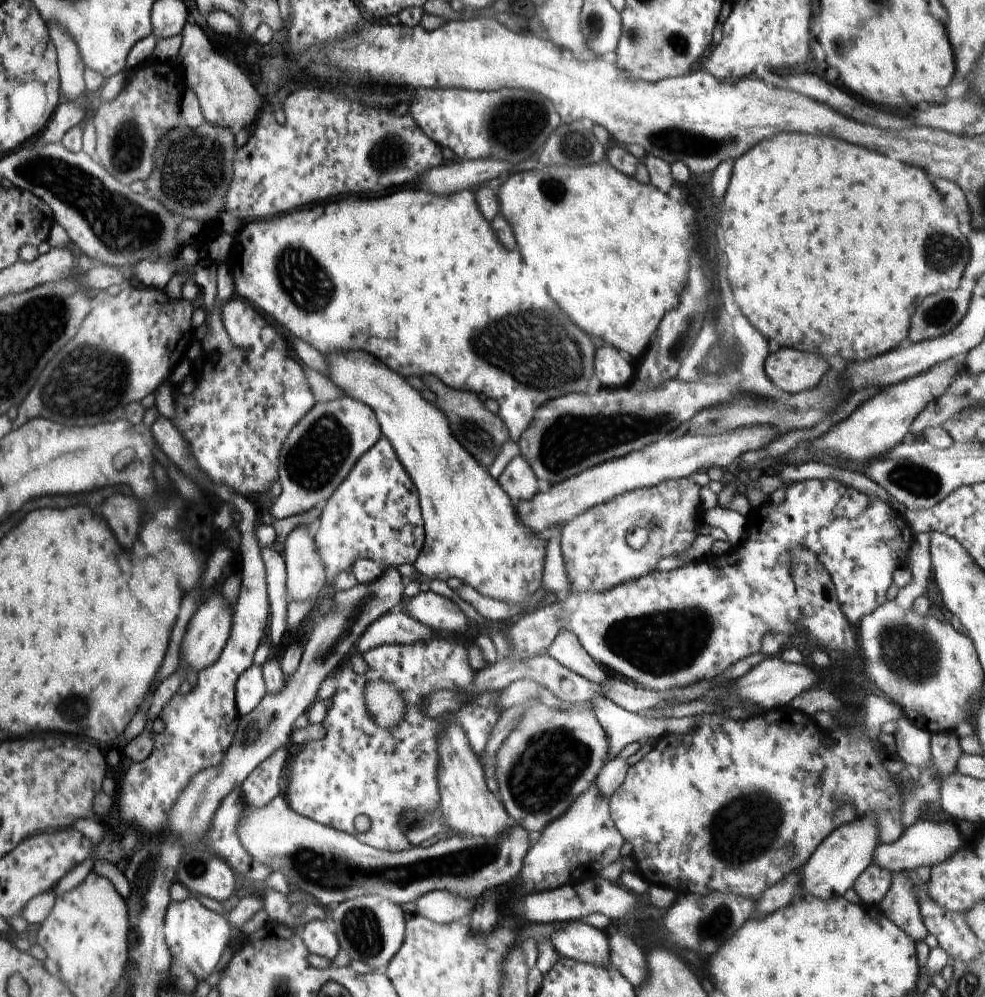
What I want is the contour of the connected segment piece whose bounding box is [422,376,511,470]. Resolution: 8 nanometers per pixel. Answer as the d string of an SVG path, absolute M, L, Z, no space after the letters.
M426 376L426 378L422 378L422 380L425 384L425 388L436 394L436 406L445 414L449 422L450 432L454 435L454 438L456 438L486 470L489 470L490 466L492 466L492 462L496 460L496 456L500 454L502 444L506 444L508 440L511 440L505 422L498 414L488 411L476 393L450 388L439 378L434 378L434 376Z

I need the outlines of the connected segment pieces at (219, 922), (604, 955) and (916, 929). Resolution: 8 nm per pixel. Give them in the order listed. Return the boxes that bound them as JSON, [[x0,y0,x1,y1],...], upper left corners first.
[[165,896,230,981],[549,921,610,967],[880,873,929,941]]

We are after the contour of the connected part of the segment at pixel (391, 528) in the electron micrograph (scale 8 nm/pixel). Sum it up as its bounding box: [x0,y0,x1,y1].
[313,435,425,586]

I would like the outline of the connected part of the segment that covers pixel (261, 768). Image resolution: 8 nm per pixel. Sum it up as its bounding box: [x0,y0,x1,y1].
[241,749,286,809]

